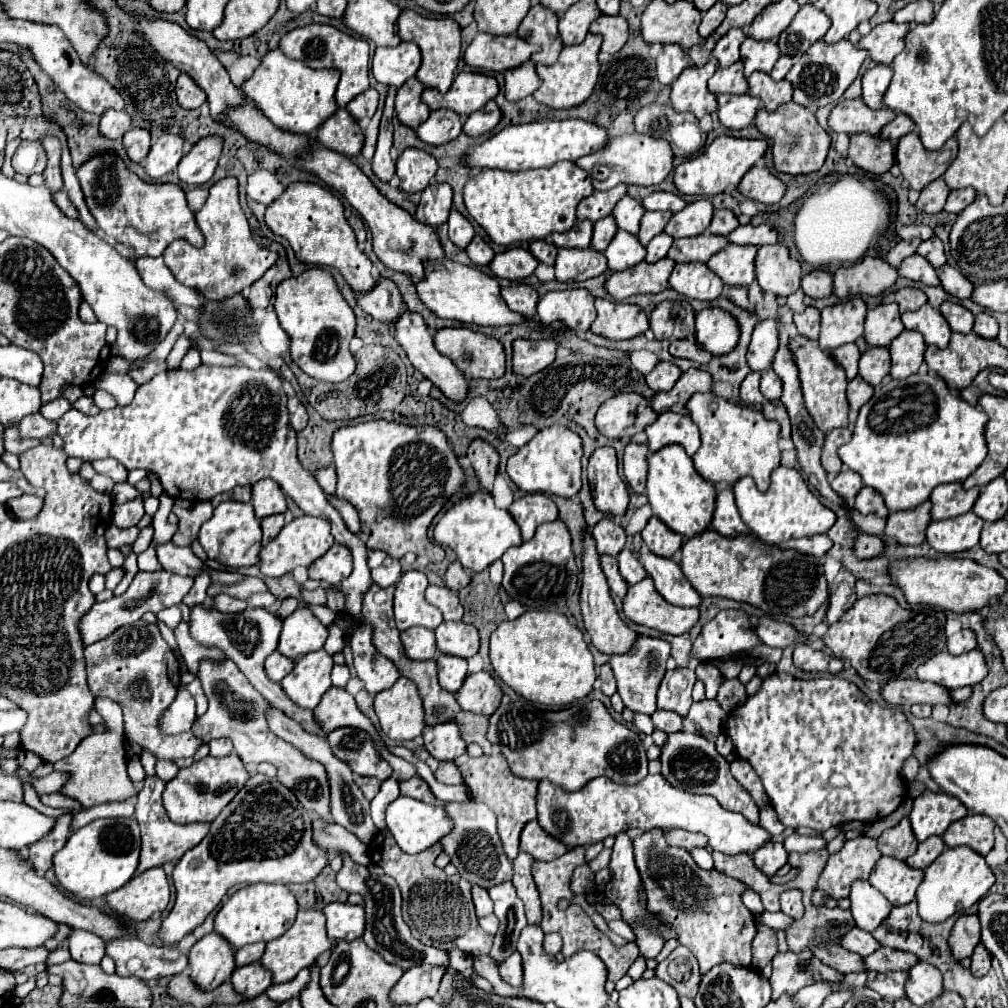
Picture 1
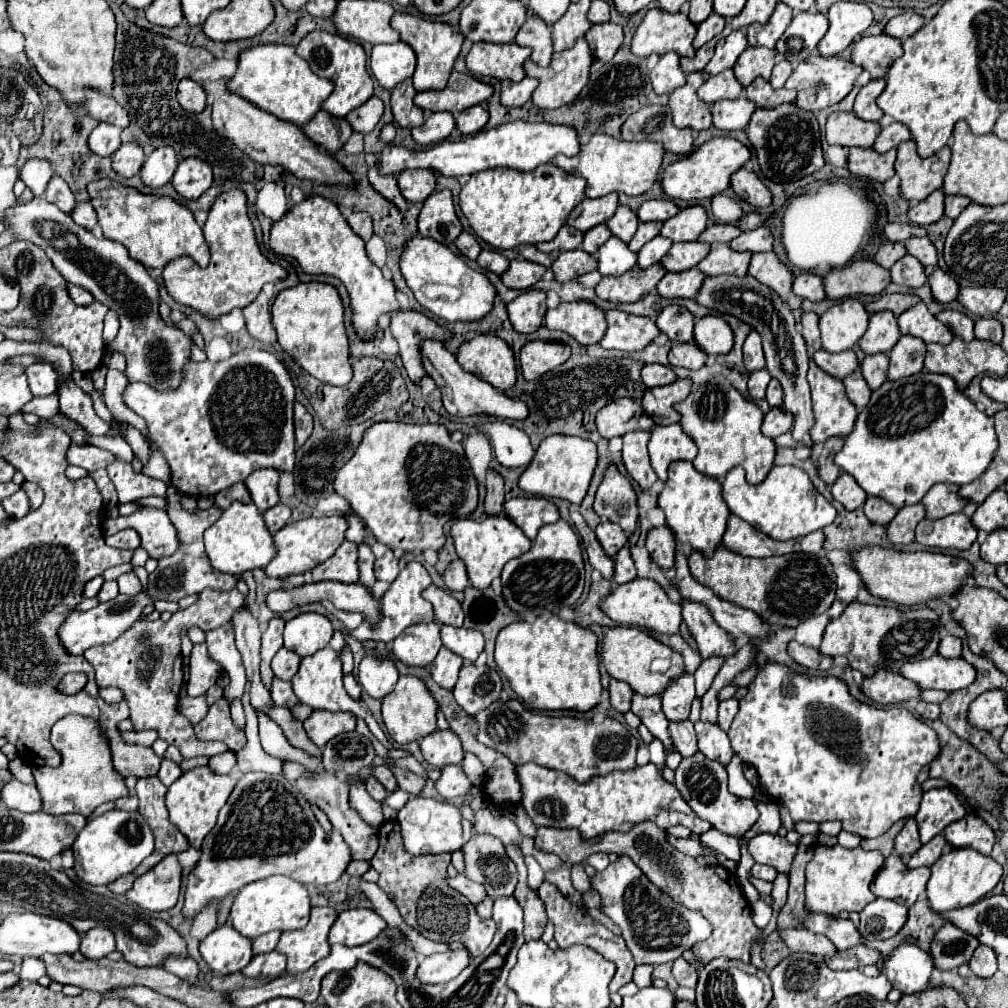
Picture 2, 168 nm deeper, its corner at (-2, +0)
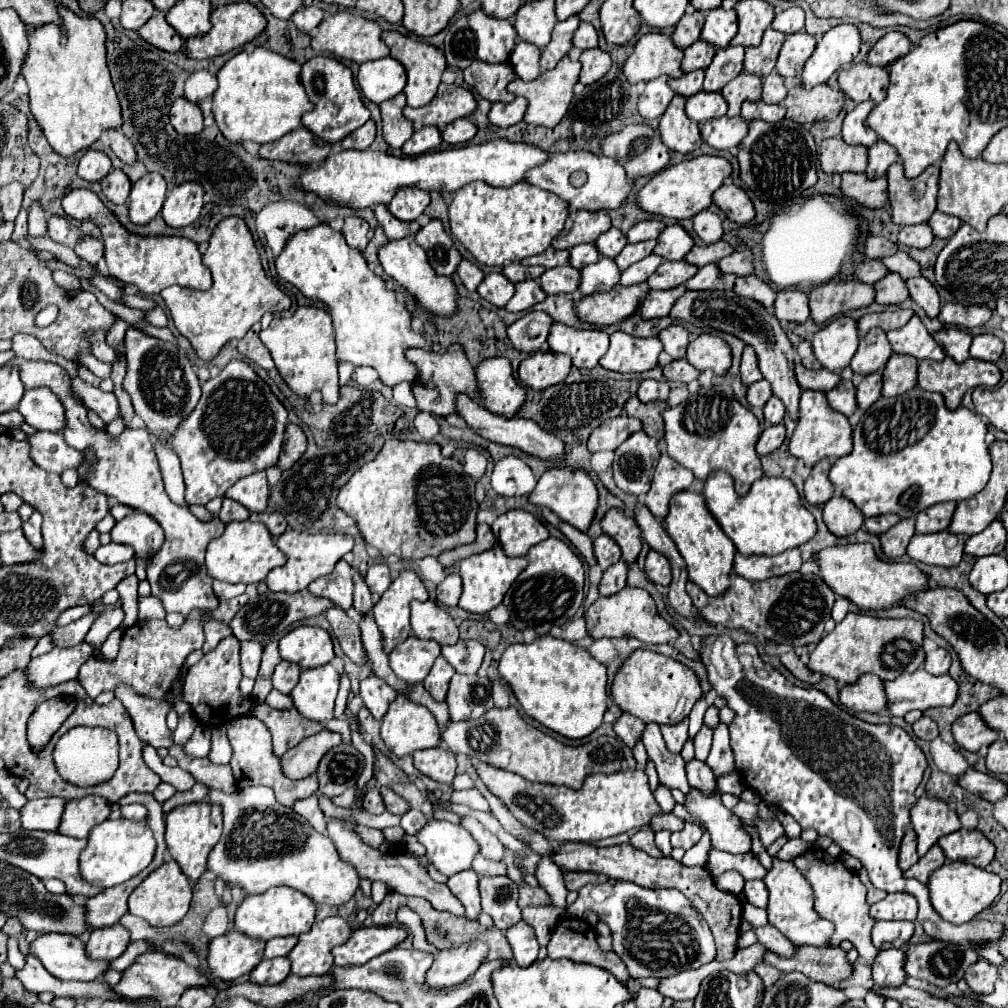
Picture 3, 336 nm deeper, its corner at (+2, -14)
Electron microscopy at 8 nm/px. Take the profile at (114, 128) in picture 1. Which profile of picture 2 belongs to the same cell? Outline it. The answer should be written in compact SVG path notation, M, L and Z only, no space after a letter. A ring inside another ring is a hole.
M100 122L100 124L92 130L92 134L90 134L90 138L88 138L88 146L90 146L92 152L98 154L98 156L110 156L110 154L122 144L120 134L122 134L122 128L112 126L112 124L108 124L108 122Z

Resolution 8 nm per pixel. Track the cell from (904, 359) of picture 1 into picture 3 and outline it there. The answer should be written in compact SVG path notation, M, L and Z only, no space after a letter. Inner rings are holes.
M892 354L882 372L882 396L900 396L916 386L916 364L918 360L912 356Z

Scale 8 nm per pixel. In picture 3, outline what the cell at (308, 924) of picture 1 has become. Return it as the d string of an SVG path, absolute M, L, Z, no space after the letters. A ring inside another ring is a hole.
M340 916L334 918L326 918L322 922L314 922L314 926L304 932L304 936L300 936L300 944L296 944L296 948L288 954L290 962L292 962L292 972L296 976L322 976L326 972L330 972L332 968L332 948L344 944L352 934L352 926L342 920Z

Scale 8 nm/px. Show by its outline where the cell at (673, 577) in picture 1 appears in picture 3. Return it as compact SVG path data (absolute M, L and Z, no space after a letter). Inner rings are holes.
M714 636L714 638L704 638L704 652L702 652L702 662L708 668L708 678L714 690L726 698L726 706L734 710L734 720L728 726L730 728L730 746L734 752L734 762L736 768L746 782L748 788L756 790L760 798L764 800L766 792L766 804L768 806L778 806L802 826L802 828L814 828L820 836L828 836L834 840L844 852L850 856L858 858L862 866L866 868L870 882L884 892L906 892L912 894L918 900L918 922L924 926L926 934L930 934L936 940L942 942L966 942L970 946L976 944L988 944L996 940L1000 934L1000 924L996 922L986 922L986 920L970 920L962 926L948 924L942 920L928 898L928 886L918 882L918 880L906 880L902 876L902 870L898 868L898 848L902 842L902 836L906 828L910 826L910 808L916 802L914 790L922 782L922 774L928 766L924 752L916 746L916 742L908 736L904 728L898 726L874 726L868 722L858 720L856 716L844 712L836 704L830 702L830 698L808 686L800 688L790 684L788 680L774 670L770 664L764 664L758 656L758 666L754 668L744 668L742 660L736 652L736 642L730 636ZM712 640L722 640L724 642L724 660L728 662L728 676L720 676L720 672L712 666L708 660L710 652L710 642Z

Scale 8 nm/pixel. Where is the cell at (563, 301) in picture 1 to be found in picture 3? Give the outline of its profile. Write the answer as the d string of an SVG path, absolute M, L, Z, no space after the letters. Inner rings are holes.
M554 324L548 336L550 350L572 356L576 368L594 368L608 350L608 334L604 330L576 330L564 324Z

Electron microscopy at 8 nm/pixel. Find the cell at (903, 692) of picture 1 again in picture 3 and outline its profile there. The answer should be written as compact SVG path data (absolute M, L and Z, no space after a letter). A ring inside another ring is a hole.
M872 674L860 676L854 684L846 684L838 690L838 700L852 712L884 712L884 688L882 680Z

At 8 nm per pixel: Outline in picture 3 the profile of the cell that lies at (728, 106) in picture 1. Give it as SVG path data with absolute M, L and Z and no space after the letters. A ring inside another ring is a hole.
M722 116L700 124L702 138L716 150L728 150L738 146L738 142L746 136L746 132L748 132L748 126L740 116L738 118Z

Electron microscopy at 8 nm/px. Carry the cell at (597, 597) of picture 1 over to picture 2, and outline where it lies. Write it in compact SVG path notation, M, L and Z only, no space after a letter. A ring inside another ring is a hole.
M602 626L602 634L604 634L602 662L604 662L606 670L610 672L612 678L630 684L634 692L640 692L646 696L660 694L672 678L684 674L682 656L678 652L670 650L668 646L660 644L658 640L654 640L652 636L648 636L642 630L636 632L626 626L616 626L616 628Z

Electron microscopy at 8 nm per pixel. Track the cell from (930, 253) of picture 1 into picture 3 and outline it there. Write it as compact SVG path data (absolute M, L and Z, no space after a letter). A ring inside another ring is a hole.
M896 252L888 258L882 260L884 266L890 270L890 272L898 272L904 280L906 278L912 278L912 276L920 276L920 266L918 262L914 262L906 252Z

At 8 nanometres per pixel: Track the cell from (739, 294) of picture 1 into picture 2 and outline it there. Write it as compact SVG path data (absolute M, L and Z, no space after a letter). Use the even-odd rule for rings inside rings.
M714 276L706 278L704 286L700 288L700 294L696 296L696 302L702 306L708 306L712 310L718 310L722 314L732 314L740 318L742 322L750 324L764 342L764 354L766 354L766 370L772 378L776 378L784 388L784 408L794 414L794 426L792 436L796 442L812 448L814 442L810 438L810 428L814 426L814 412L810 404L810 388L806 380L808 372L808 352L806 342L802 334L796 330L796 322L792 316L792 310L786 302L782 302L768 286L760 284L752 276Z

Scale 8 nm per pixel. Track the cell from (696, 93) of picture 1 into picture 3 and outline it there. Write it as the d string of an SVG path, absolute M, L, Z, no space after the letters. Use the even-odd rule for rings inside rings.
M684 96L672 98L672 102L668 104L666 112L660 118L658 132L662 142L668 146L668 150L688 154L700 148L702 138L700 138L698 124L684 114L684 104L686 104Z

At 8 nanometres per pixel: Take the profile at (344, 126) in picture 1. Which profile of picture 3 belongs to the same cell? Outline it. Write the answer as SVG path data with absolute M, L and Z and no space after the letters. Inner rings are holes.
M304 126L288 132L276 142L262 144L258 148L258 156L264 160L280 160L280 162L304 162L304 164L314 164L322 162L328 154L332 152L332 146L318 140L310 130Z

